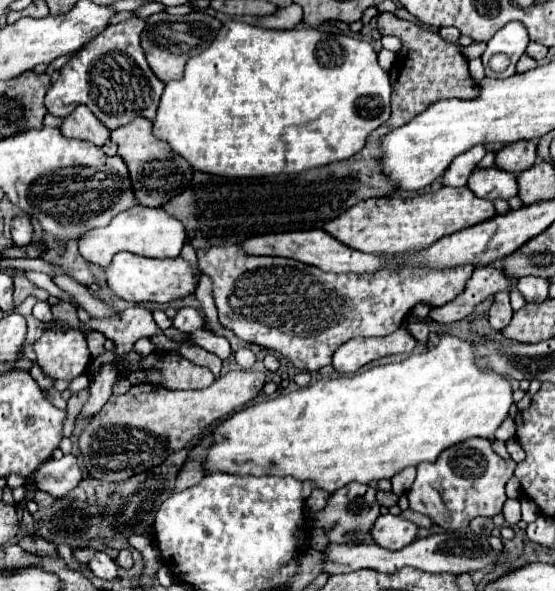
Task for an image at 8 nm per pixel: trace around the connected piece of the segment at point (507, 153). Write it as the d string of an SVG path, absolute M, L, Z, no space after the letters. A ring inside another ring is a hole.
M519 140L513 144L505 144L503 150L495 156L495 166L509 172L523 172L535 164L537 144L533 140Z

